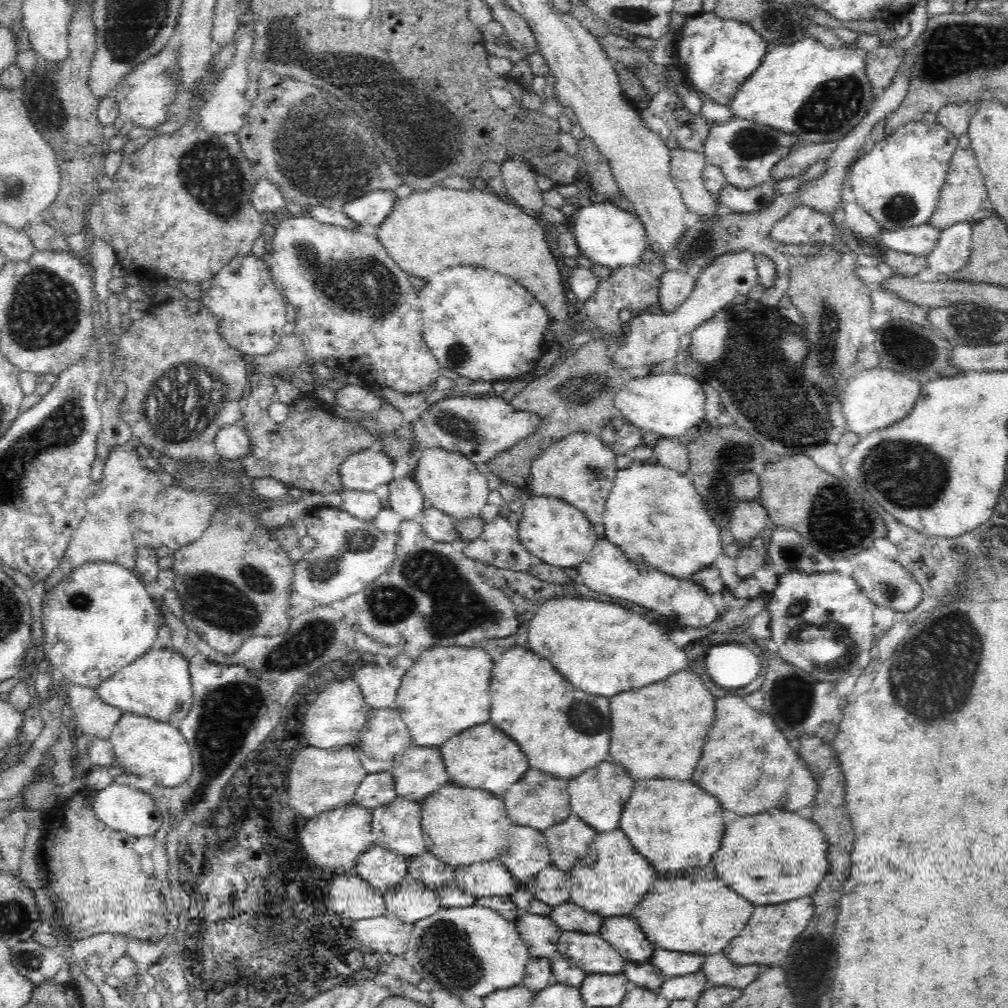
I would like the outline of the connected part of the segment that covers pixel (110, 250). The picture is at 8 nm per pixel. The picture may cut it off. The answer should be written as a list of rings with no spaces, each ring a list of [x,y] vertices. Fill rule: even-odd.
[[[95,238],[90,246],[91,262],[89,267],[92,271],[94,291],[96,299],[106,302],[109,296],[108,285],[112,280],[112,268],[118,264],[116,250],[106,241]]]

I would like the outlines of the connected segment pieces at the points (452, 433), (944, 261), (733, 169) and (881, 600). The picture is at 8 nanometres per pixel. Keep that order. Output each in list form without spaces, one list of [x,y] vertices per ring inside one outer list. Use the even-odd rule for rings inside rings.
[[[462,394],[440,399],[429,407],[424,406],[420,418],[442,447],[450,451],[460,451],[477,464],[494,460],[498,454],[533,435],[544,422],[542,415],[516,410],[502,396],[475,397]]]
[[[964,221],[945,228],[936,249],[927,257],[929,269],[942,278],[964,268],[970,255],[972,232],[973,224]]]
[[[736,118],[720,124],[713,122],[712,130],[705,144],[707,163],[724,171],[728,184],[738,188],[758,186],[771,178],[771,170],[780,159],[786,158],[796,144],[803,144],[802,137],[770,125],[756,123],[750,119]]]
[[[864,550],[856,556],[850,558],[854,566],[855,581],[862,587],[864,594],[872,600],[875,606],[888,606],[895,612],[912,612],[914,608],[920,606],[924,591],[918,583],[918,579],[908,572],[907,568],[898,561],[886,560],[883,554],[878,554],[876,550]]]

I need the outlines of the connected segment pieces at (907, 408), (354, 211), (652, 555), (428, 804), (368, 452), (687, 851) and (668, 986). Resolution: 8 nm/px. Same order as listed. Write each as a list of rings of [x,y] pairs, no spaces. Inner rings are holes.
[[[877,366],[859,371],[848,383],[850,388],[844,390],[844,402],[842,410],[848,418],[848,426],[856,434],[870,434],[874,430],[884,430],[888,426],[894,426],[896,422],[904,420],[916,406],[920,398],[921,384],[906,378],[906,376],[892,372],[892,370],[882,370]]]
[[[376,190],[354,202],[344,204],[344,213],[365,229],[375,229],[392,214],[396,204],[394,190]]]
[[[633,460],[628,467],[619,469],[616,473],[614,486],[604,504],[602,519],[605,539],[622,550],[622,554],[632,564],[659,570],[676,579],[690,580],[696,572],[710,567],[723,554],[723,544],[720,527],[714,524],[712,517],[706,512],[696,488],[692,486],[692,480],[686,480],[684,476],[689,475],[660,464],[652,466]]]
[[[450,782],[442,786],[438,792],[430,794],[421,804],[424,808],[421,823],[427,851],[453,867],[468,866],[477,862],[498,859],[507,843],[506,832],[509,832],[508,824],[510,822],[508,822],[508,814],[506,814],[502,798],[494,798],[490,794],[493,793],[484,789],[450,786]]]
[[[380,446],[368,447],[346,457],[340,478],[346,489],[374,492],[377,486],[394,480],[394,459]]]
[[[640,780],[622,811],[619,829],[628,836],[634,851],[652,864],[656,874],[664,874],[710,864],[724,836],[722,818],[724,810],[718,800],[692,782]]]
[[[702,972],[668,978],[661,986],[660,991],[668,1000],[698,999],[710,985],[708,977]]]

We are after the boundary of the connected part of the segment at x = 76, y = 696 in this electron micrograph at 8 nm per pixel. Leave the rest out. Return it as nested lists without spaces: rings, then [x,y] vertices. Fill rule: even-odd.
[[[70,683],[64,692],[69,696],[68,705],[76,716],[78,733],[90,738],[110,738],[123,716],[122,710],[106,703],[97,689]]]

